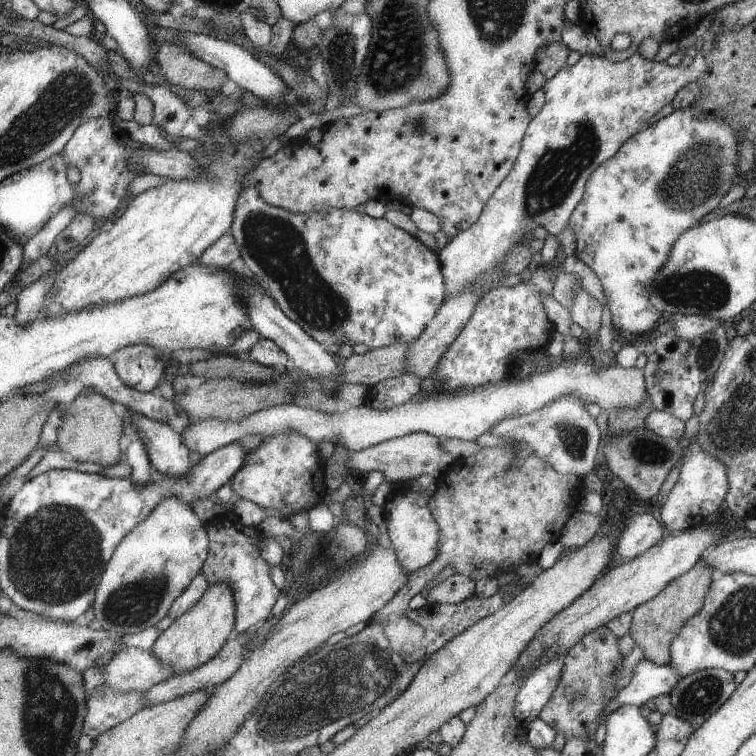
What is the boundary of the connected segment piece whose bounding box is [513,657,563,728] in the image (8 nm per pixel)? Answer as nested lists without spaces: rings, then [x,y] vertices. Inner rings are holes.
[[[563,657],[539,665],[519,684],[514,696],[513,716],[521,728],[525,728],[534,718],[539,718],[540,710],[547,704],[563,672]]]

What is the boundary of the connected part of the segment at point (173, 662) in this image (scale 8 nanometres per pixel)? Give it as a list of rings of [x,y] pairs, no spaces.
[[[216,577],[185,614],[176,618],[158,634],[151,645],[151,652],[161,664],[179,674],[204,665],[220,652],[233,628],[233,590],[228,585],[232,577]]]

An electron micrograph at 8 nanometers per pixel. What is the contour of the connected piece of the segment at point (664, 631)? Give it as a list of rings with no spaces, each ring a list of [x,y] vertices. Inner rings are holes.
[[[699,560],[687,573],[669,581],[655,597],[642,602],[631,610],[632,619],[628,633],[633,637],[634,643],[643,651],[645,659],[656,665],[671,662],[672,638],[676,636],[684,622],[689,620],[692,614],[699,612],[701,605],[704,604],[704,598],[712,584],[711,572],[713,569]]]

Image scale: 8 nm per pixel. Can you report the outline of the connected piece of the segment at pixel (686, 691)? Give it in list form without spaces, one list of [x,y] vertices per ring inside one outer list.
[[[703,669],[680,678],[669,692],[671,713],[686,720],[693,729],[699,728],[729,698],[737,684],[733,675],[723,669]]]

